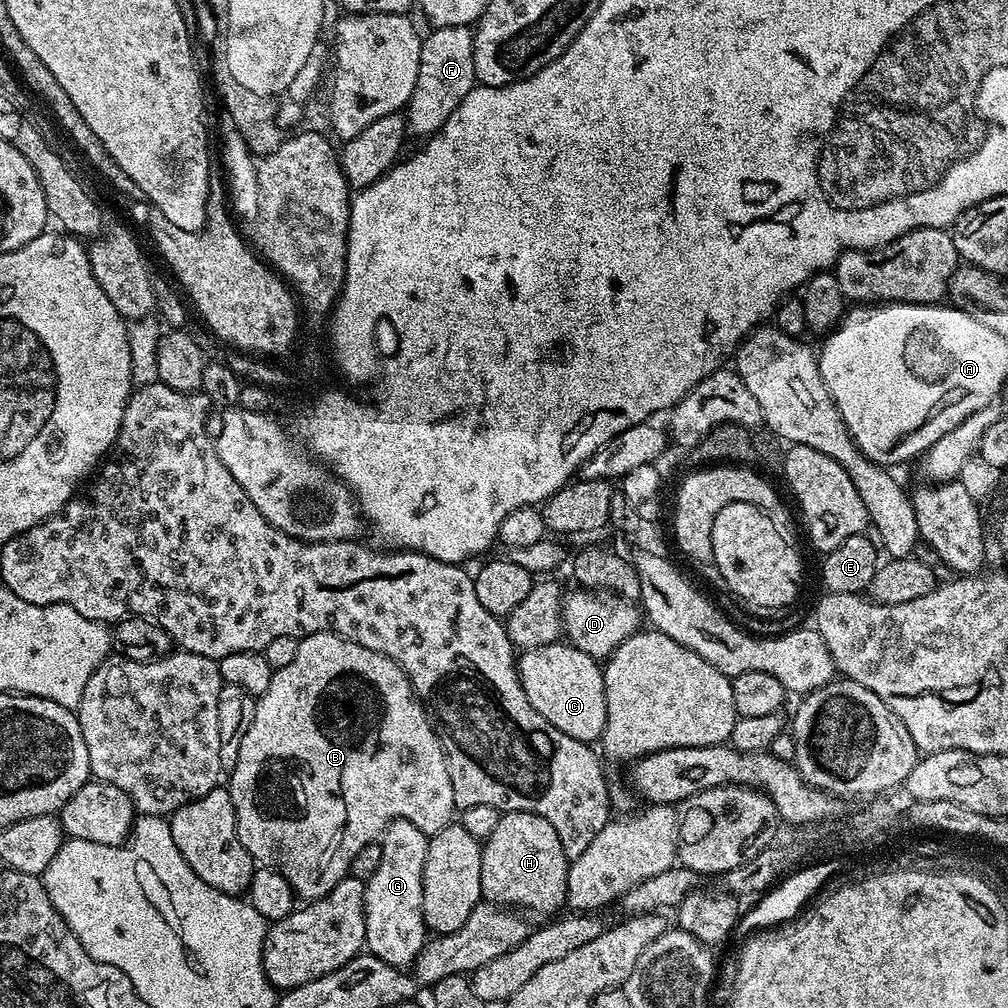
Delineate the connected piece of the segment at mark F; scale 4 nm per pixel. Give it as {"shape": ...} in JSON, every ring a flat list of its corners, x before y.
{"shape":[[442,26,432,28,429,33,420,41,418,82,406,105,407,131,421,138,439,132,462,98,466,98,469,90,478,84,474,70,473,29,469,26]]}

